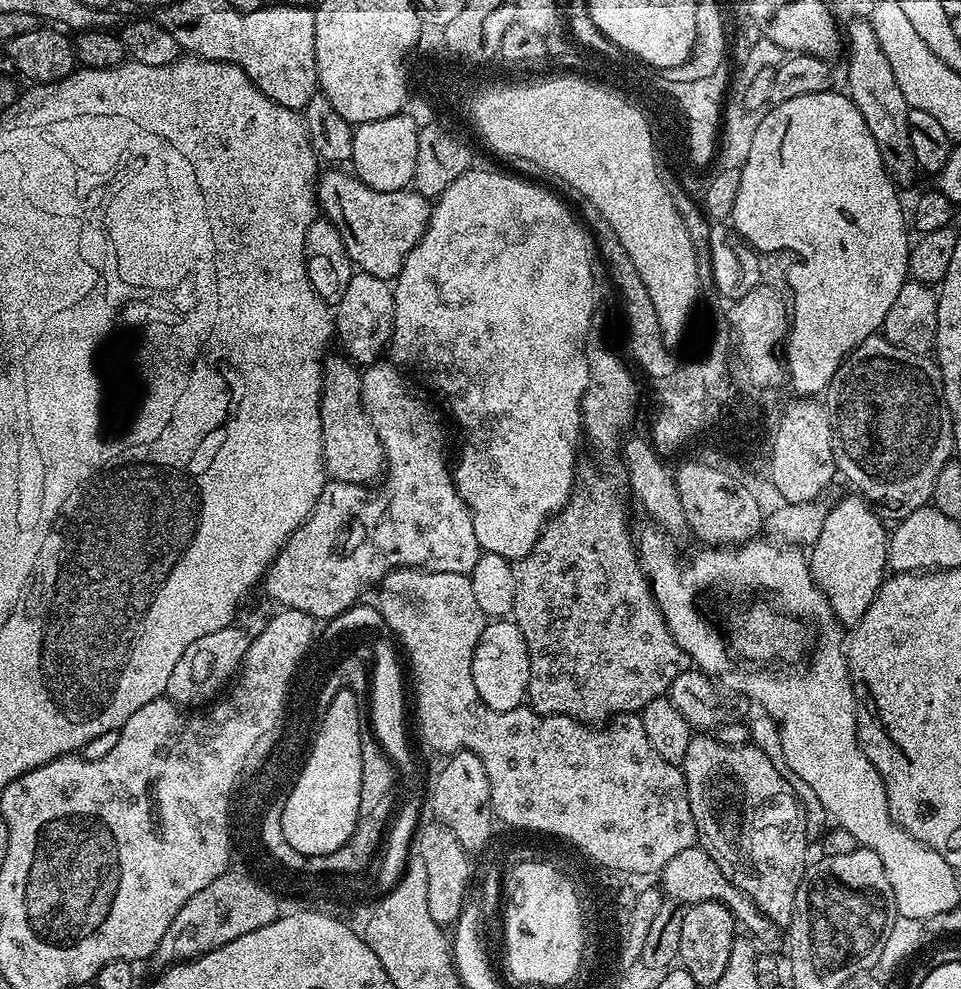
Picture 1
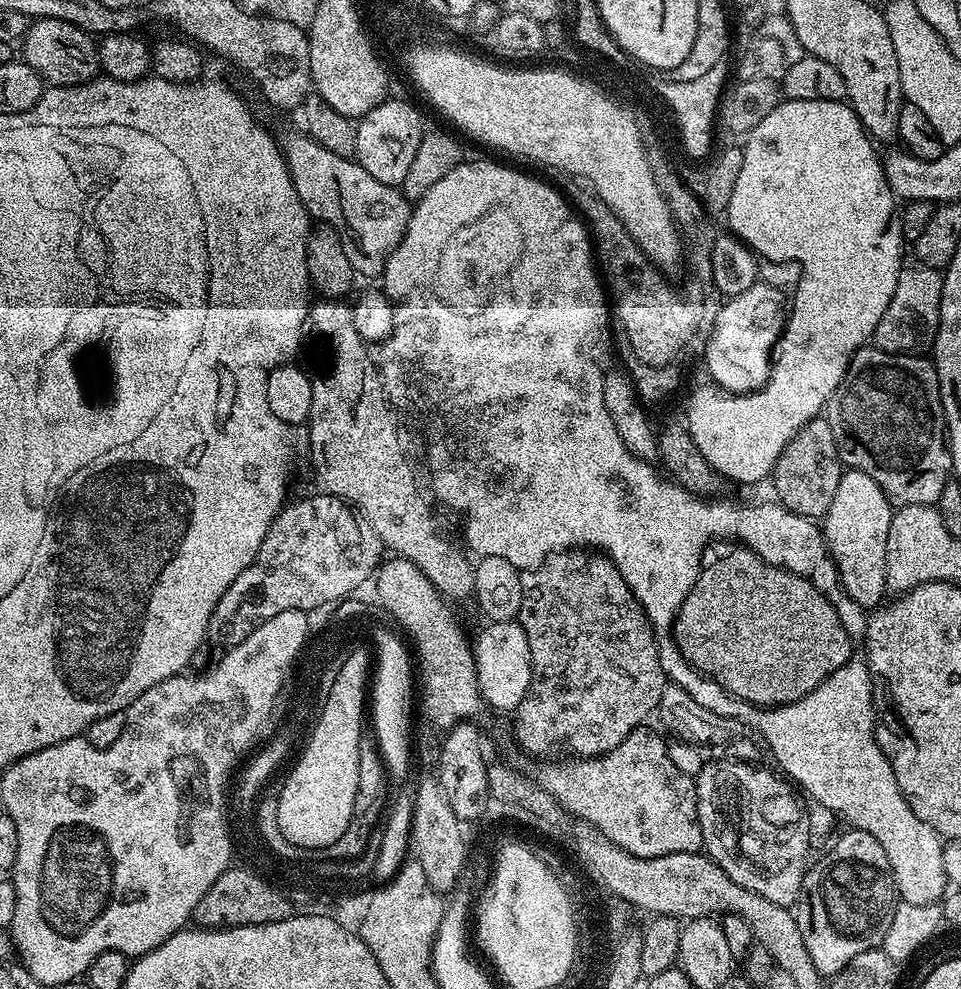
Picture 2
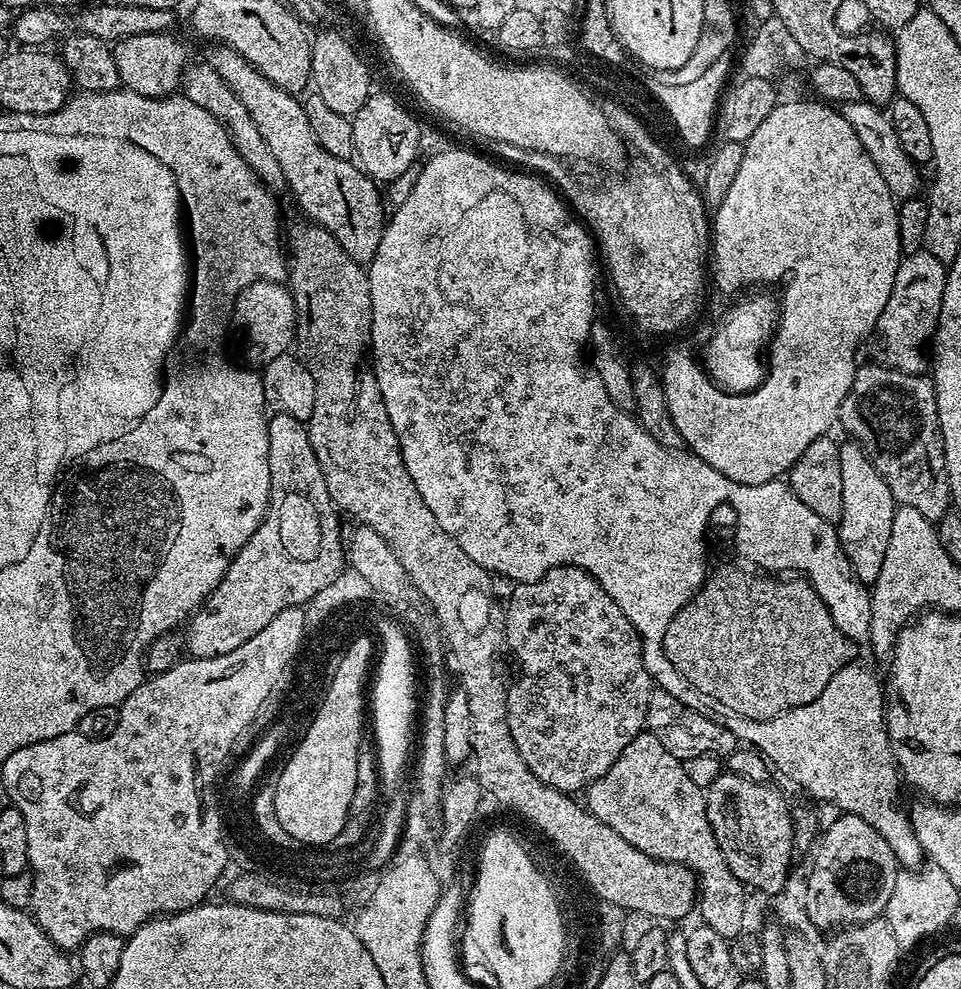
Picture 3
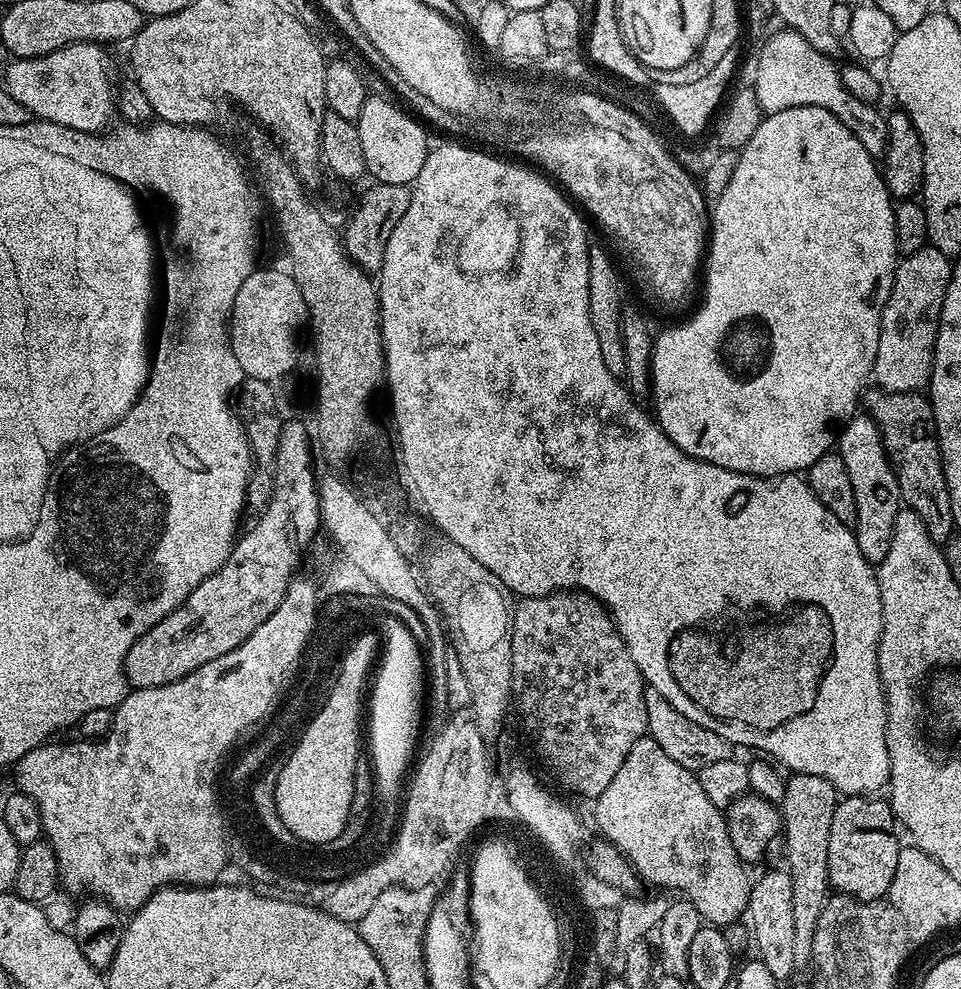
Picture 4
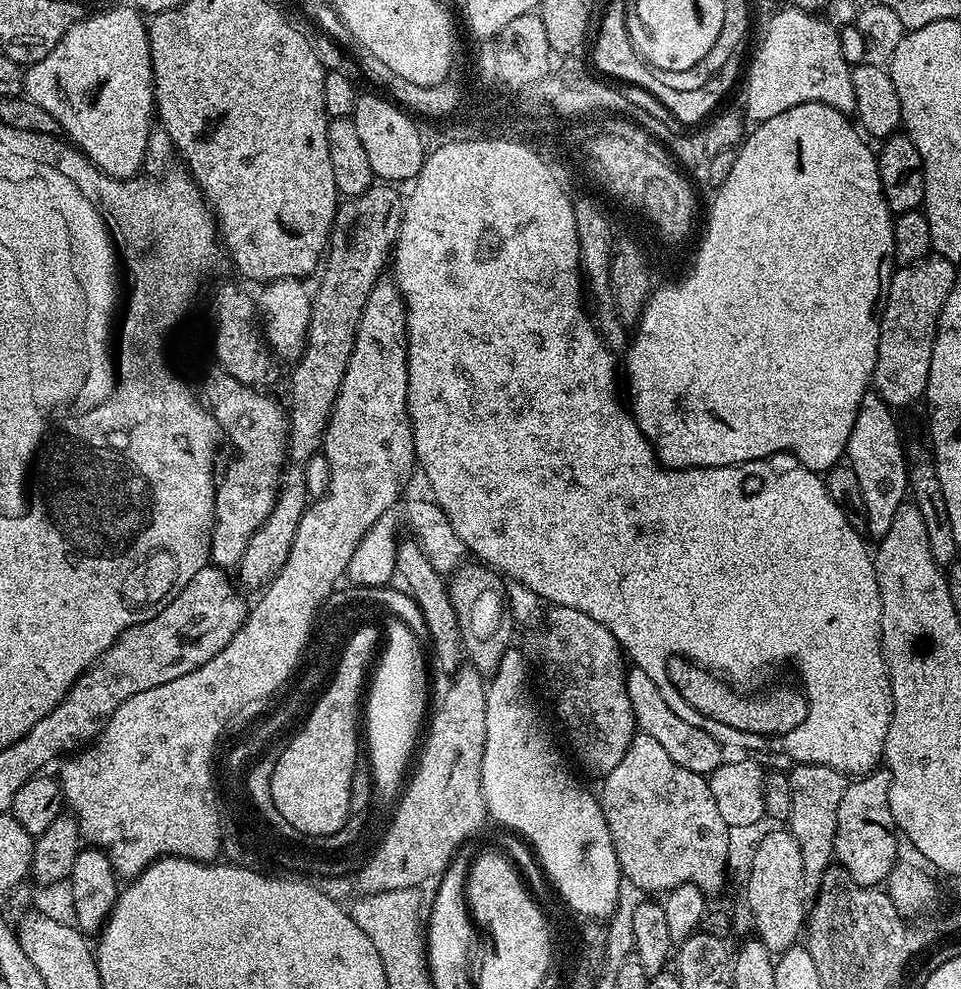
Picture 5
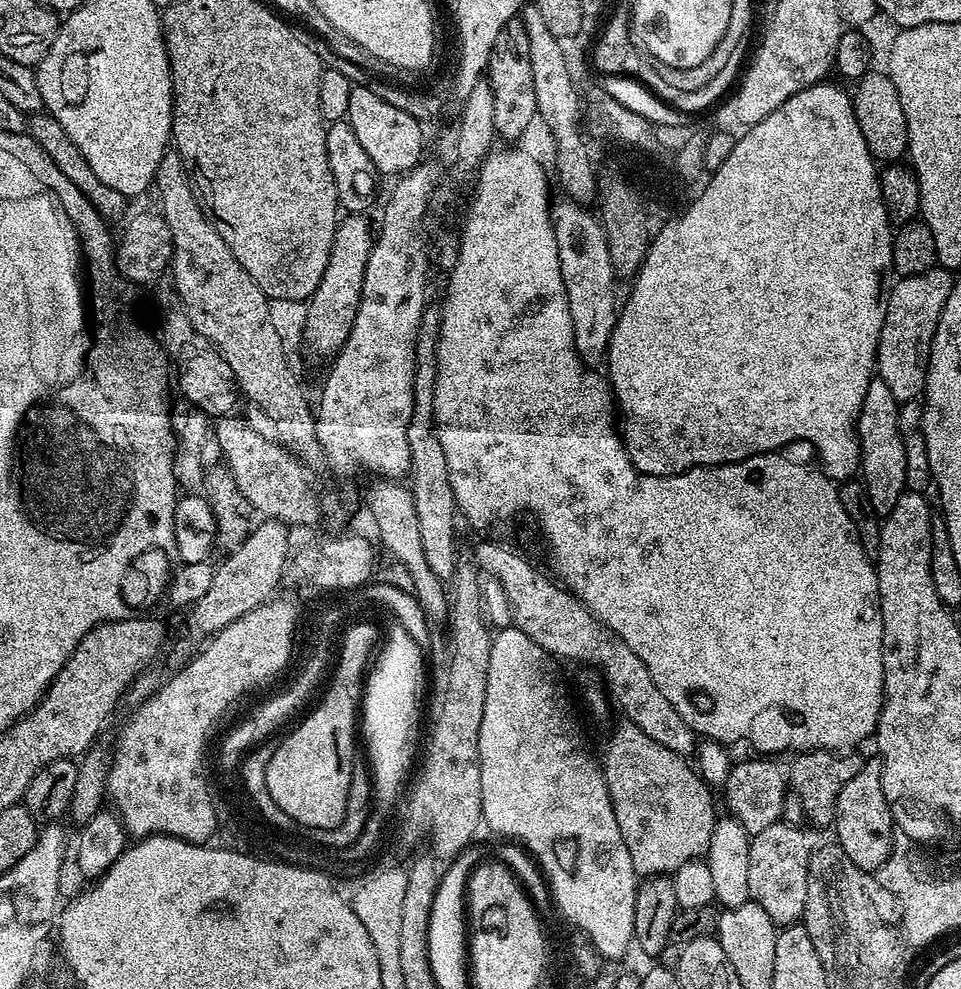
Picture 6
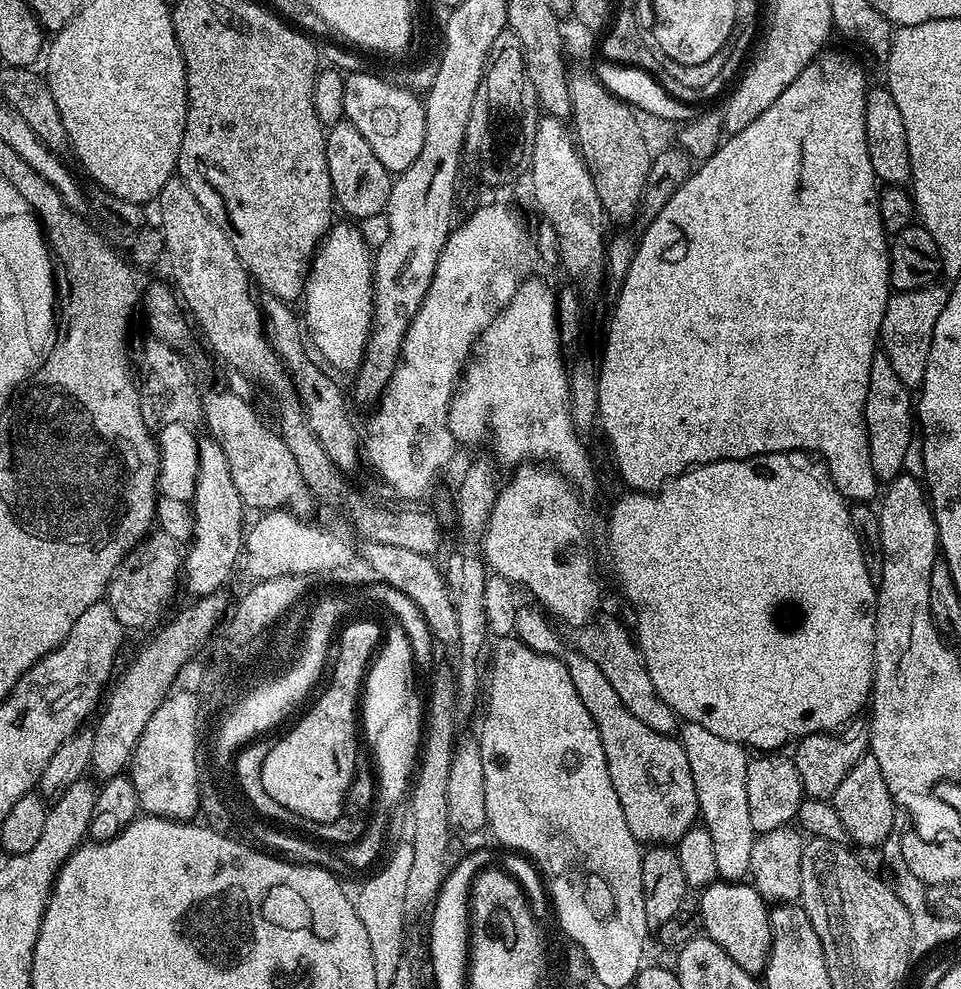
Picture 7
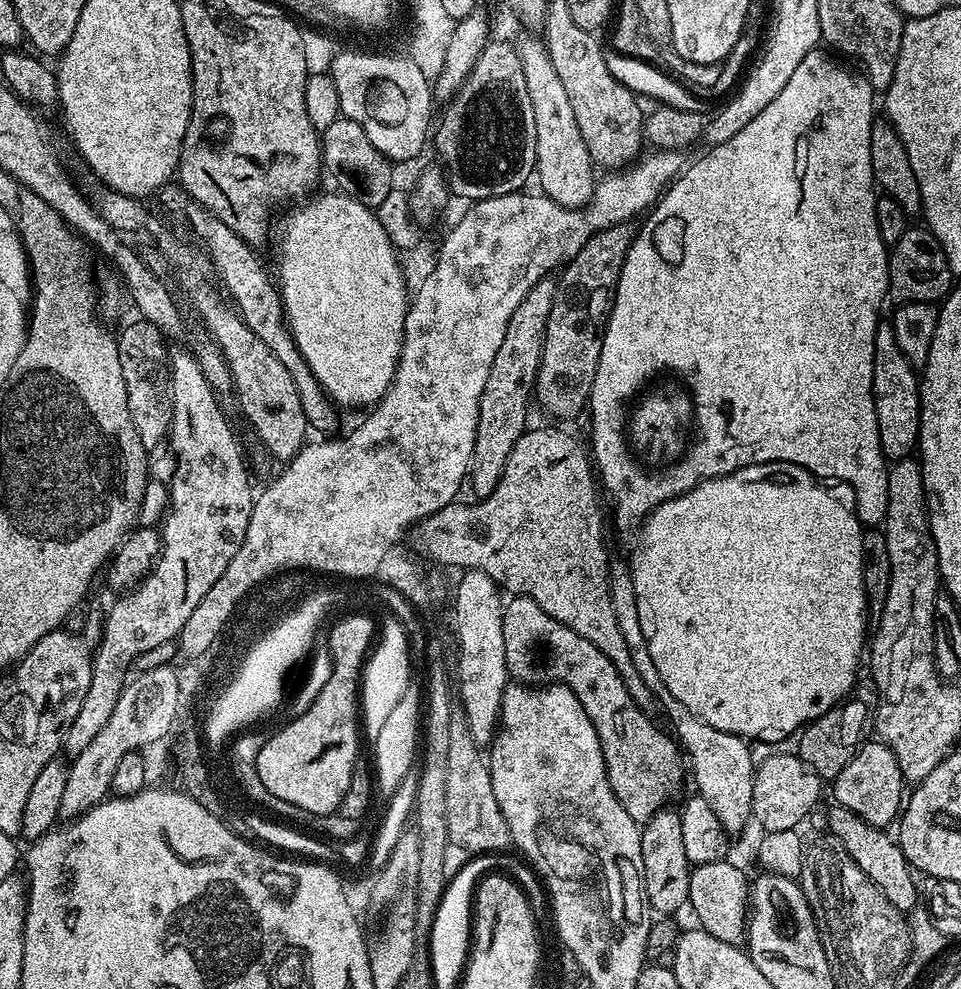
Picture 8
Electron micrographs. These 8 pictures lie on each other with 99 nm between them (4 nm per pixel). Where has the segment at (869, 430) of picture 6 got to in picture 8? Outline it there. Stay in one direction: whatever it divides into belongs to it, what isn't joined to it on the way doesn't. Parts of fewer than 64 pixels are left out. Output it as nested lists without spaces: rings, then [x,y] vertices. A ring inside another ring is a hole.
[[[884,322],[876,329],[874,338],[874,374],[872,375],[872,395],[876,397],[876,417],[880,427],[880,449],[889,461],[903,460],[913,455],[920,439],[920,386],[918,372],[914,369],[913,361],[902,354],[896,341],[896,335],[891,323]]]

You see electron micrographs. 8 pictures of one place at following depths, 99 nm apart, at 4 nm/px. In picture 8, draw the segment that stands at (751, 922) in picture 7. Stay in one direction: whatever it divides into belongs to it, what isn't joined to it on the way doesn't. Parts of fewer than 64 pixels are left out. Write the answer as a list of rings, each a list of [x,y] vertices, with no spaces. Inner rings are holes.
[[[725,858],[716,862],[706,862],[704,865],[698,865],[691,869],[689,874],[688,904],[690,905],[690,909],[692,908],[693,914],[696,915],[695,923],[699,925],[699,927],[703,928],[704,931],[709,932],[710,934],[714,934],[714,938],[722,938],[722,942],[730,942],[731,944],[740,946],[745,943],[746,929],[748,927],[748,893],[750,891],[750,876],[747,876],[738,865],[731,864],[730,861],[731,859]]]

